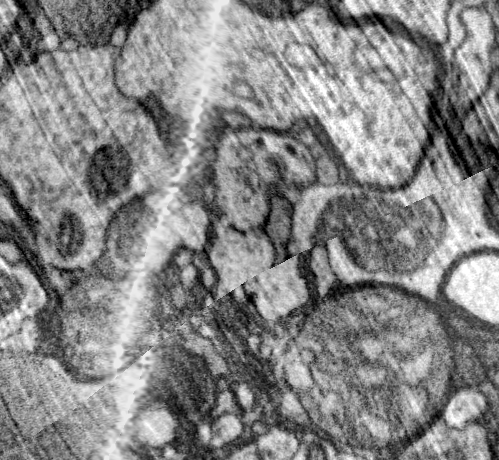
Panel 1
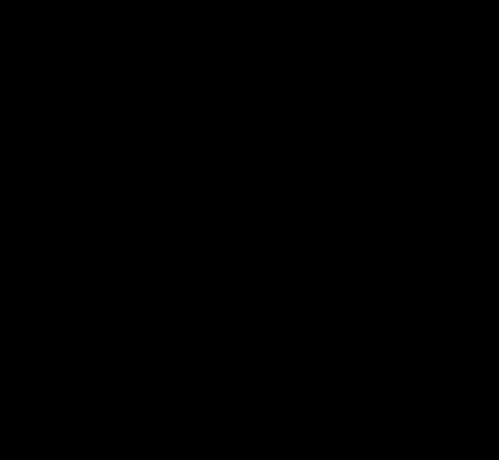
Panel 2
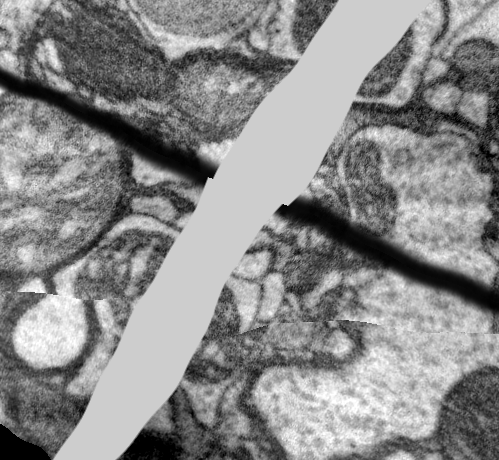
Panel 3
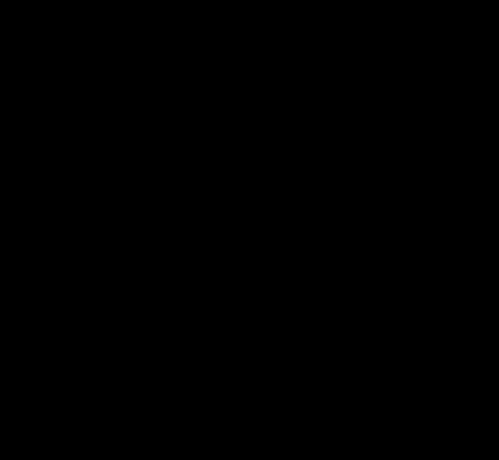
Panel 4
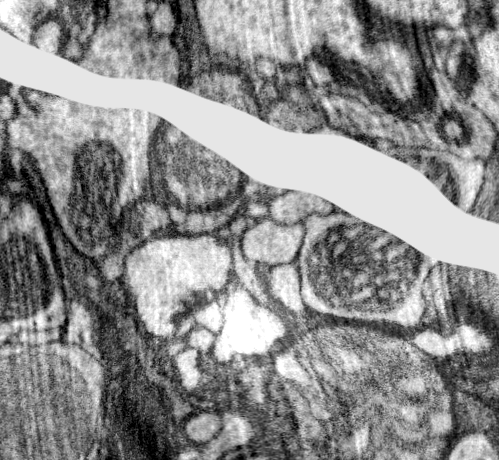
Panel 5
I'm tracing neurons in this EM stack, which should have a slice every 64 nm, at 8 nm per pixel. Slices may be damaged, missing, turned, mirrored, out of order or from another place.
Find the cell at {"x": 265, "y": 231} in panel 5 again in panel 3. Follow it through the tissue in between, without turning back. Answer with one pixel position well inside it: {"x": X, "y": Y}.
{"x": 257, "y": 264}

